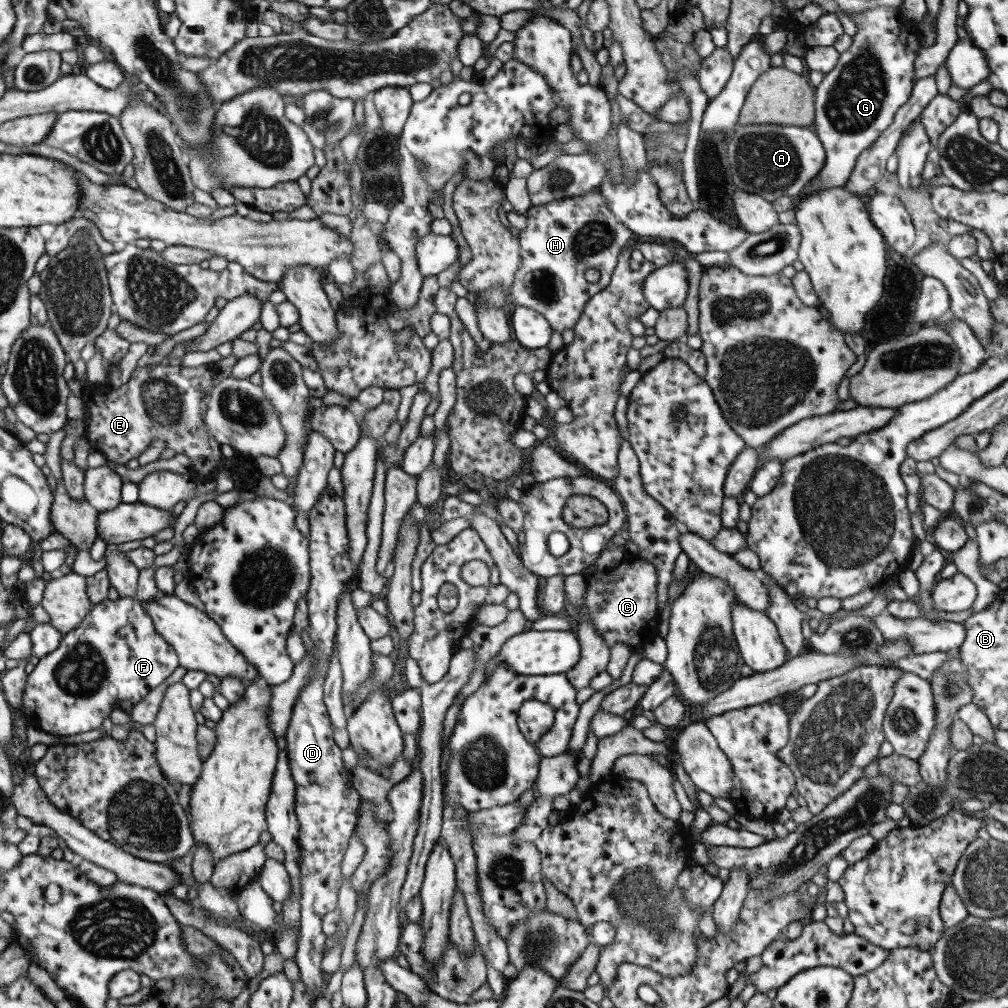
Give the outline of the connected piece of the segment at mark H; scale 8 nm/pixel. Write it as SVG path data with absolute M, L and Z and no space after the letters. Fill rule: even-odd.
M597 189L577 196L561 197L539 206L531 205L525 214L527 224L523 230L516 232L520 263L508 288L508 303L510 307L522 306L533 309L546 318L552 330L557 330L561 334L563 330L572 330L585 301L607 286L619 253L634 236L621 222L615 220L615 216L607 208L604 196L601 196ZM587 268L599 272L598 281L595 283L585 281L583 272Z

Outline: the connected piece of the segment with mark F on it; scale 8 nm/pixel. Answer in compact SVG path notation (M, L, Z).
M121 598L117 600L104 599L87 612L87 616L79 622L77 628L73 631L67 632L59 640L59 646L38 659L37 664L34 664L33 669L27 674L25 684L23 685L21 707L20 711L34 727L47 734L54 736L71 736L71 734L79 734L80 732L89 732L100 726L103 717L108 716L111 710L115 707L119 709L120 702L128 701L131 706L134 706L147 695L147 693L163 684L163 680L173 672L174 668L178 666L178 658L175 651L165 643L161 636L155 633L153 623L149 616L145 615L145 611L141 609L141 603L136 598Z

